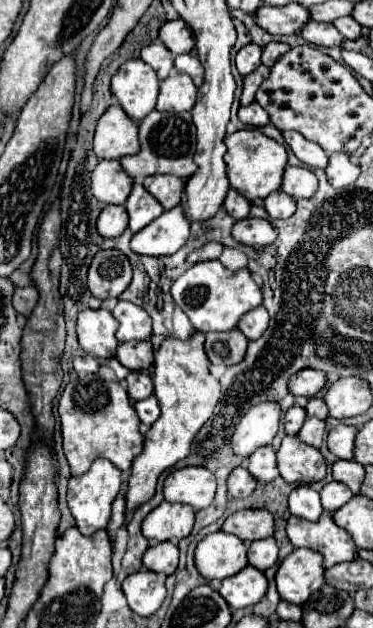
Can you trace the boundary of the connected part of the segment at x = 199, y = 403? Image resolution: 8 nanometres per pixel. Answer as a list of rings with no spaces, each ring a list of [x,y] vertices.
[[[197,333],[187,341],[165,339],[163,345],[155,351],[153,383],[155,383],[155,397],[159,399],[161,407],[161,417],[147,431],[145,447],[141,455],[137,455],[133,461],[131,475],[127,481],[129,489],[125,497],[127,515],[133,513],[143,503],[151,501],[155,497],[159,475],[189,455],[191,441],[195,439],[199,429],[207,423],[219,401],[219,381],[213,379],[209,373],[209,359],[205,355],[203,343],[205,337]]]

